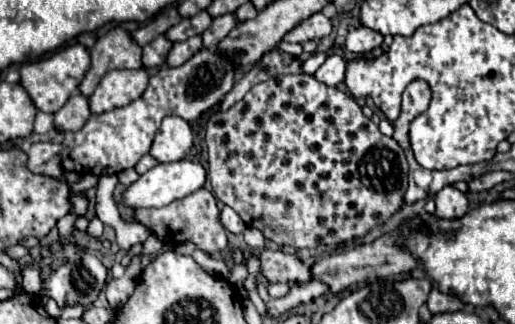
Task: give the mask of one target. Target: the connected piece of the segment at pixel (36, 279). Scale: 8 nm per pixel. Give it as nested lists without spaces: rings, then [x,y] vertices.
[[[33,267],[22,269],[23,287],[26,292],[36,294],[41,288],[39,271]]]

